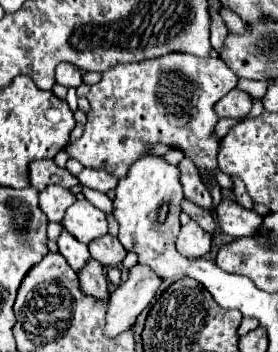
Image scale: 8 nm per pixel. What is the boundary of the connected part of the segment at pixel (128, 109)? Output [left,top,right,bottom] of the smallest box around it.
[65,54,239,182]

